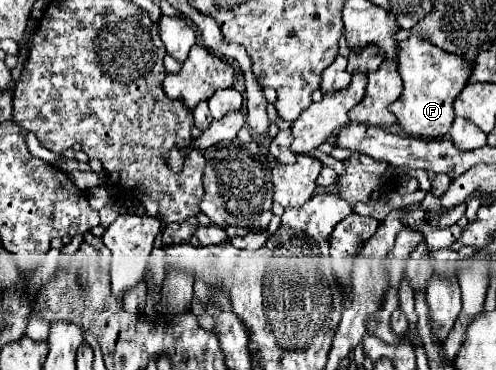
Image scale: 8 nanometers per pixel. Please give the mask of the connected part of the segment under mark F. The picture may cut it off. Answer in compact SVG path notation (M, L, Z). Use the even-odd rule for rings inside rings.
M411 37L407 41L399 43L399 73L403 77L405 89L401 97L391 105L391 111L395 113L399 125L409 133L417 137L443 137L447 135L455 113L453 113L453 101L461 93L461 89L467 85L473 61L461 59L459 55L451 55L433 43L427 43L421 37Z

